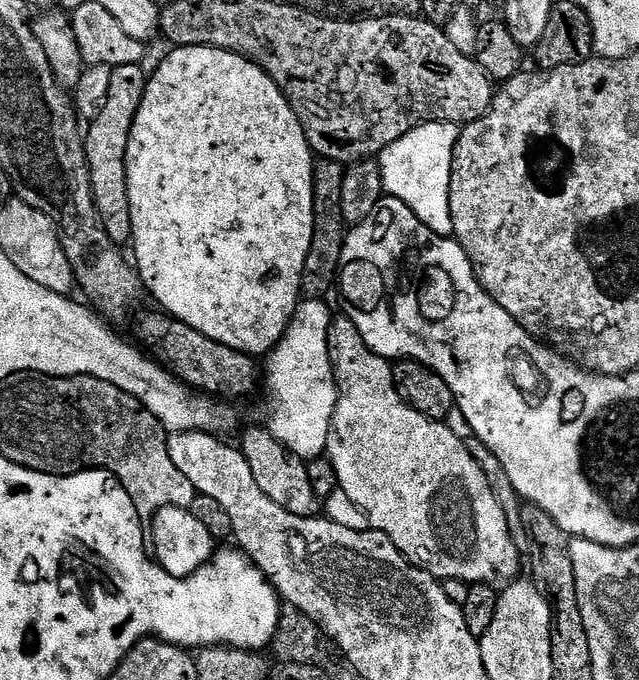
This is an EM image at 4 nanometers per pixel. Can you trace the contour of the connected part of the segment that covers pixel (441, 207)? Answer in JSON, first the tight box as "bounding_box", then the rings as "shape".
{"bounding_box":[378,122,461,234],"shape":[[[425,122],[398,138],[398,142],[394,142],[378,157],[385,193],[406,202],[406,206],[414,210],[423,224],[441,234],[452,232],[450,186],[460,134],[461,129],[455,124]]]}

